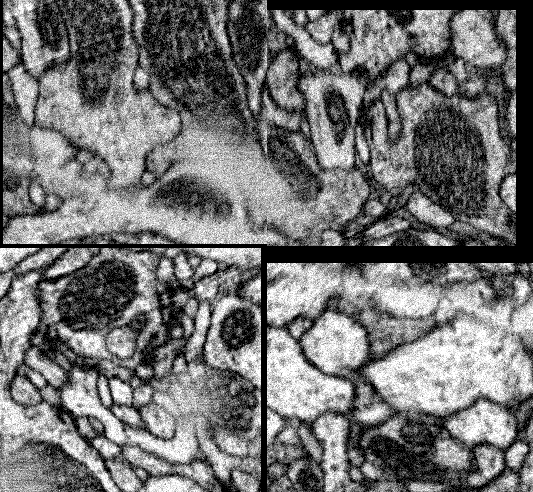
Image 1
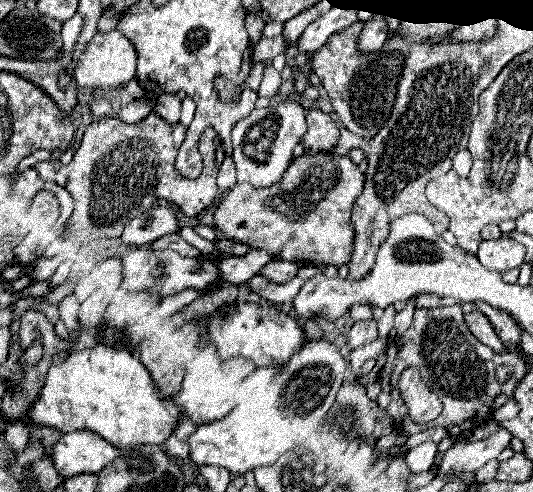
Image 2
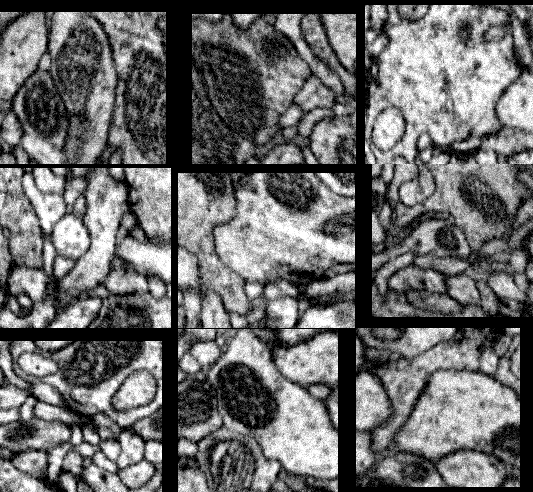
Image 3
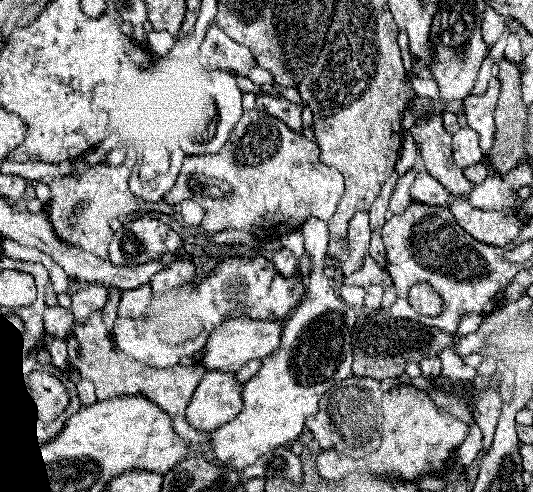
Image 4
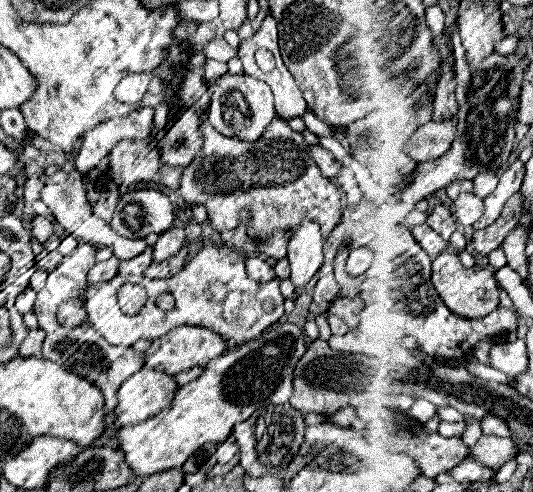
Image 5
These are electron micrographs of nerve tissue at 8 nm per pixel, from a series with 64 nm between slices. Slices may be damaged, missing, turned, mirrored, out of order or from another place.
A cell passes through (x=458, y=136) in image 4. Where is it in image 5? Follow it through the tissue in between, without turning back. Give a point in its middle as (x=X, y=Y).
(x=468, y=207)

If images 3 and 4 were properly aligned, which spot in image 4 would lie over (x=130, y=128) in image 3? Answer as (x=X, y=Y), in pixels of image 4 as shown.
(x=378, y=55)

